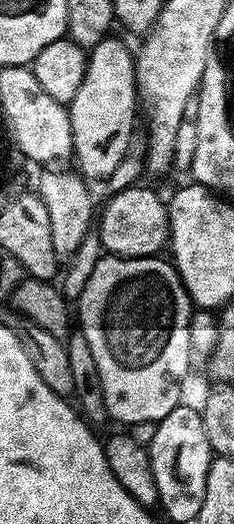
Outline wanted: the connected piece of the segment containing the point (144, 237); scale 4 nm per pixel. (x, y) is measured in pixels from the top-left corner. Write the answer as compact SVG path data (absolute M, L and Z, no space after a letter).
M123 189L115 193L103 205L103 214L97 217L99 241L108 254L116 257L154 257L159 248L169 241L167 205L158 192L151 189Z

